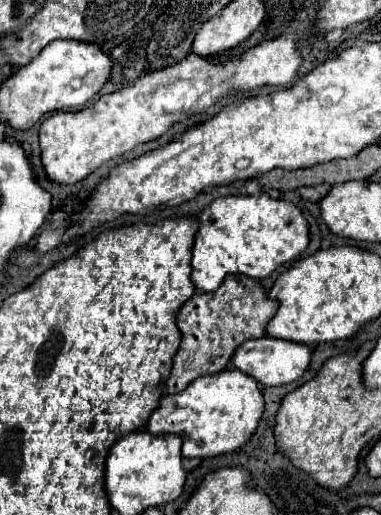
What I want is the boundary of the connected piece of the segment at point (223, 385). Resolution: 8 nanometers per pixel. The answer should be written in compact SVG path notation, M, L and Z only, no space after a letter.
M232 368L232 370L224 370L222 374L210 374L206 378L200 378L198 382L192 382L186 390L182 390L182 394L166 394L158 410L154 410L154 414L150 416L148 432L178 434L184 442L182 456L186 458L212 458L234 452L240 446L248 444L260 424L262 412L264 412L264 398L262 398L262 390L258 388L258 382L254 382L254 378L250 378L248 374L242 374L240 370Z

